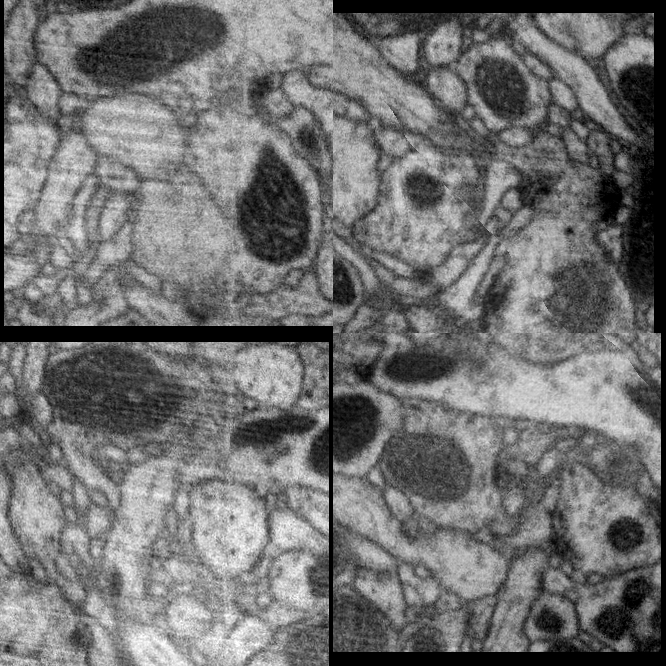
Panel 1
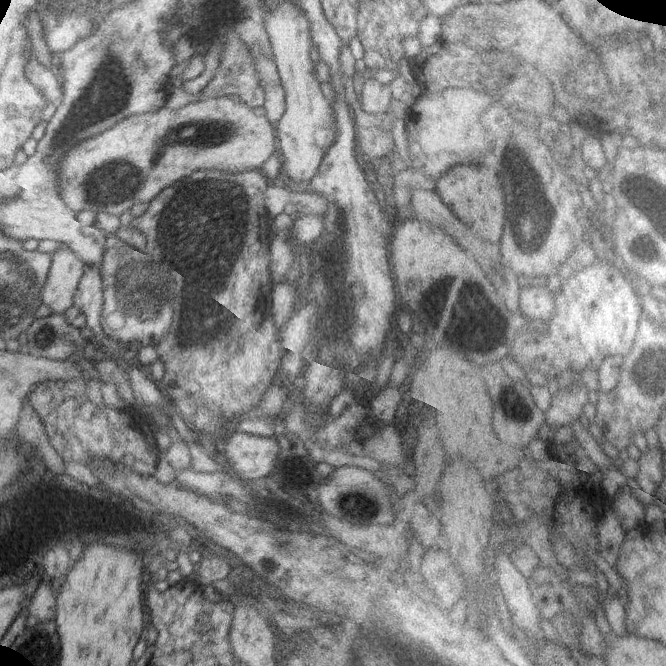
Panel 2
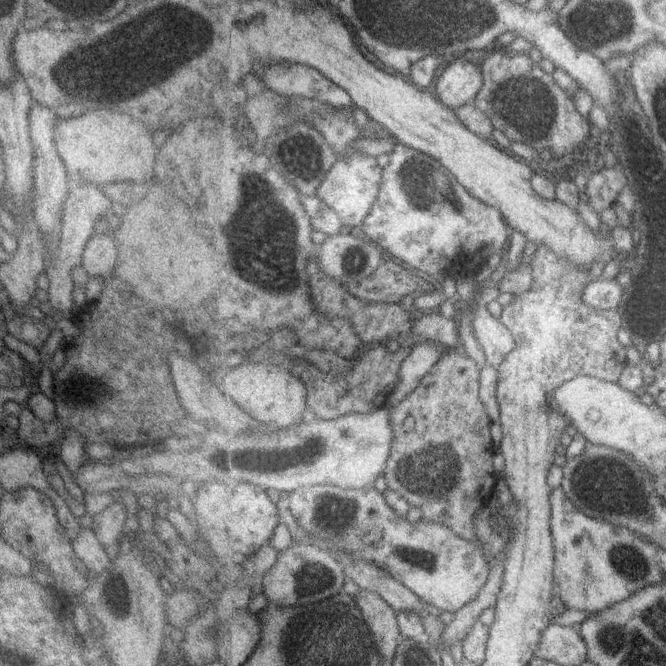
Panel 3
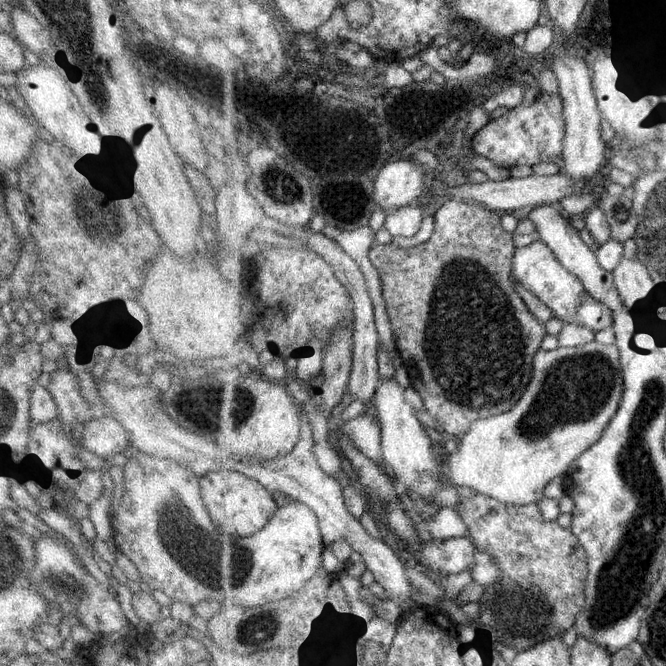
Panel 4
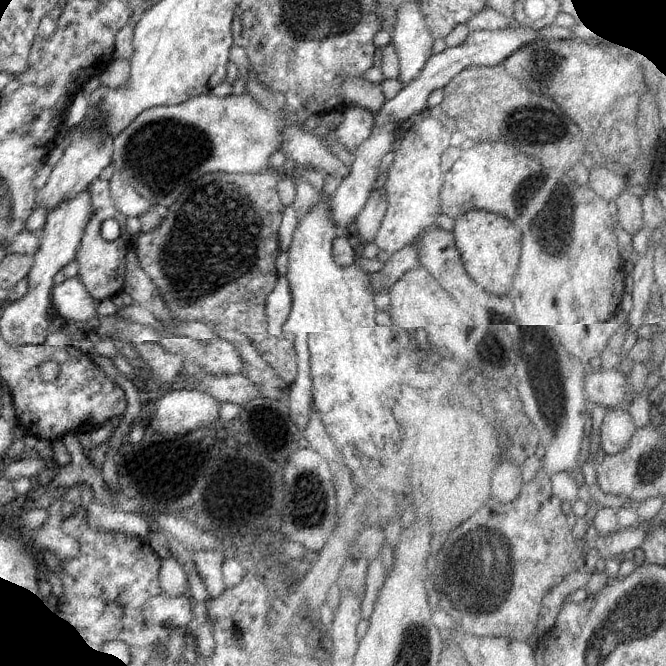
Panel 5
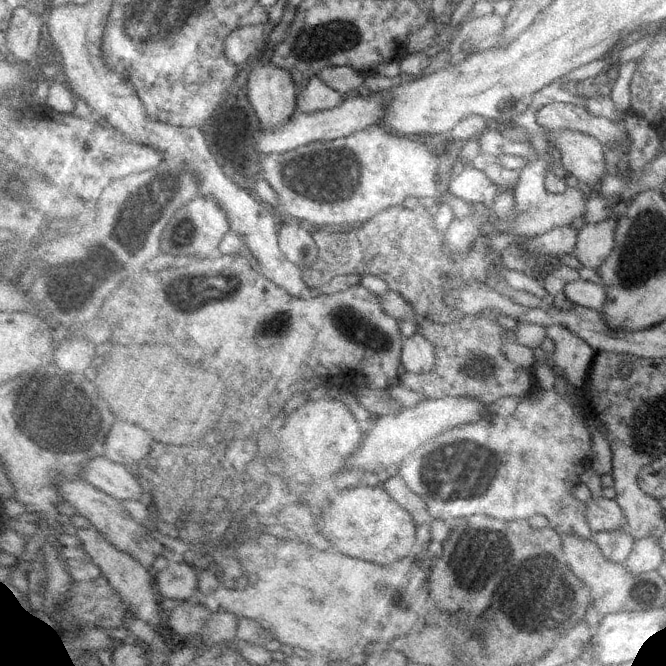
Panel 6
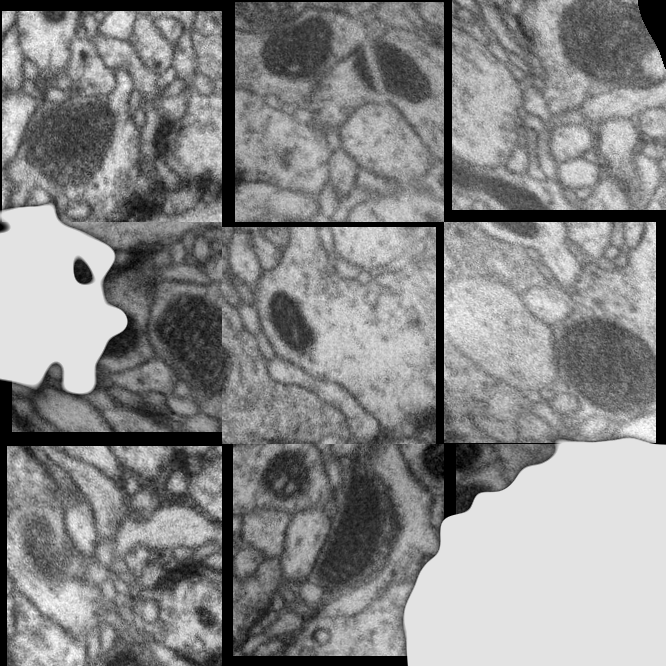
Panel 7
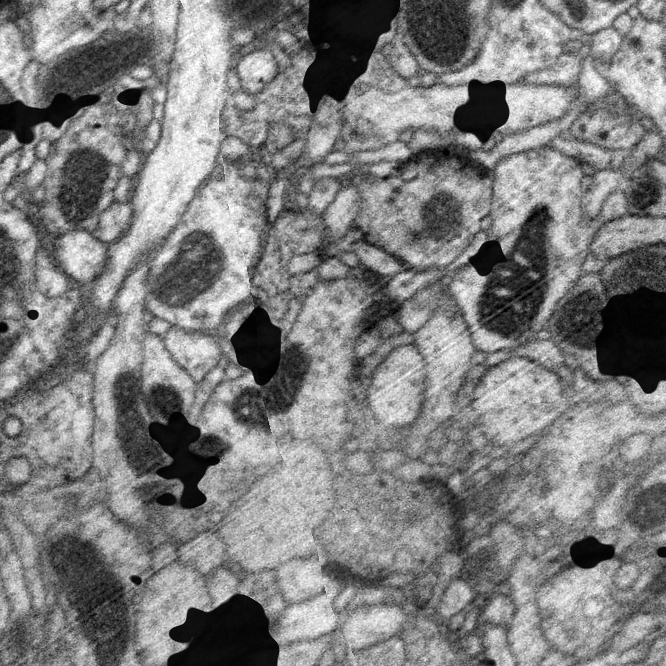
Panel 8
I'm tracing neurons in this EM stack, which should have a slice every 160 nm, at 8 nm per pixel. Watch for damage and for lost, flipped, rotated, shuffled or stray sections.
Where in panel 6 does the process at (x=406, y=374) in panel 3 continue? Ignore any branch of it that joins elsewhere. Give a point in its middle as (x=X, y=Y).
(x=419, y=355)

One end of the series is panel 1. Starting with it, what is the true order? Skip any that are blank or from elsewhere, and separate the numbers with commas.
1, 3, 8, 6, 7, 5, 4, 2

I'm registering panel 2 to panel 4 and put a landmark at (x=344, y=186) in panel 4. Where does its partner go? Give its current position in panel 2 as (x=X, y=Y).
(x=283, y=486)

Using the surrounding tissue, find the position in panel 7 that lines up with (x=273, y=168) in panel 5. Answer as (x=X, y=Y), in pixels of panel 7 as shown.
(x=184, y=255)

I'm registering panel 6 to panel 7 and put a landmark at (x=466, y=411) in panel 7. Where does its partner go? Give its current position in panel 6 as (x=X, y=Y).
(x=163, y=306)

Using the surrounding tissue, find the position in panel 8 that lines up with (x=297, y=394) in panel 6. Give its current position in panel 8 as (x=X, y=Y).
(x=362, y=387)

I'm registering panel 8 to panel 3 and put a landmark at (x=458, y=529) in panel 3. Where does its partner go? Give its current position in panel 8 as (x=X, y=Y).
(x=504, y=173)

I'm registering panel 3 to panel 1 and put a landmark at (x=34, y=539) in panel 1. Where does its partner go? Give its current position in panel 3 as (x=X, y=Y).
(x=41, y=531)

